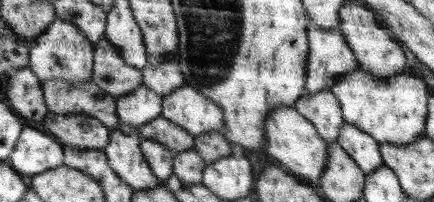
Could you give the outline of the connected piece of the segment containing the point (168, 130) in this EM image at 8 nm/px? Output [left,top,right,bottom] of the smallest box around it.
[140,116,194,156]

